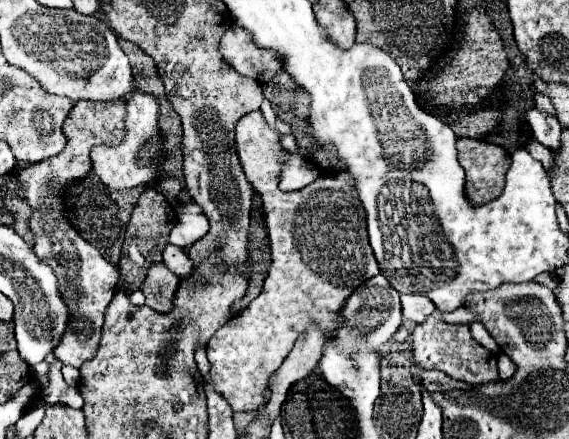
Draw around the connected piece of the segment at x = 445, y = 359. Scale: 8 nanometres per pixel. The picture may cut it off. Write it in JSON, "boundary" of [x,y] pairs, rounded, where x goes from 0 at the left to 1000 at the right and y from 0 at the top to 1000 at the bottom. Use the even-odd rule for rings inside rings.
{"boundary":[[[770,704],[745,736],[731,740],[731,749],[724,754],[724,809],[731,831],[742,831],[749,841],[770,841],[826,877],[844,877],[875,863],[872,809],[830,772],[826,740],[784,736]]]}

